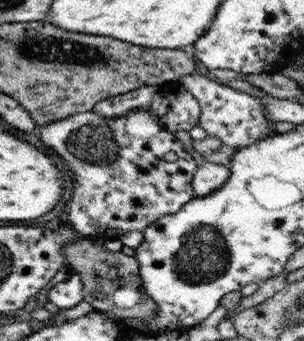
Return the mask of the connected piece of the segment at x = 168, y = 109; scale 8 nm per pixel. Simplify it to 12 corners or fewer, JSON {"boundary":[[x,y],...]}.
{"boundary":[[177,83],[105,98],[92,112],[150,111],[170,134],[198,125],[198,101]]}

